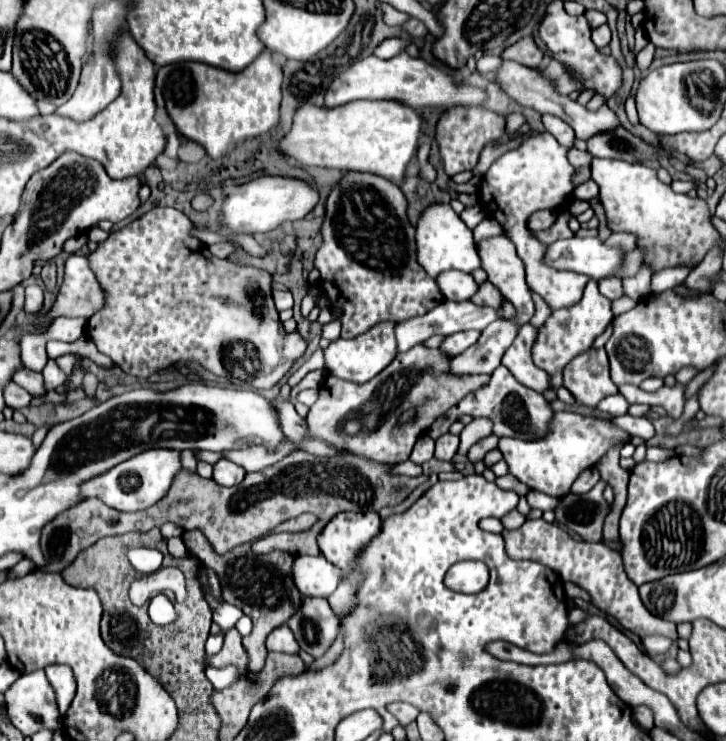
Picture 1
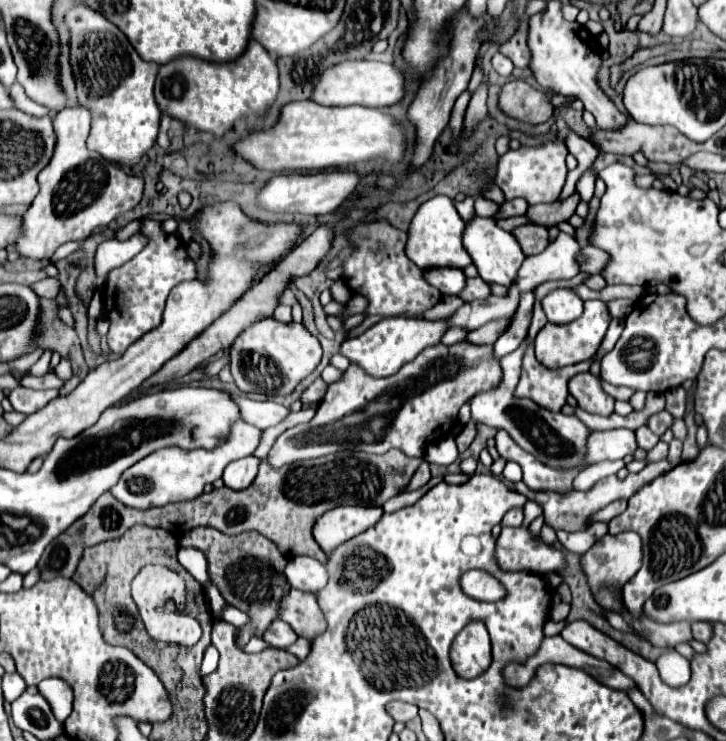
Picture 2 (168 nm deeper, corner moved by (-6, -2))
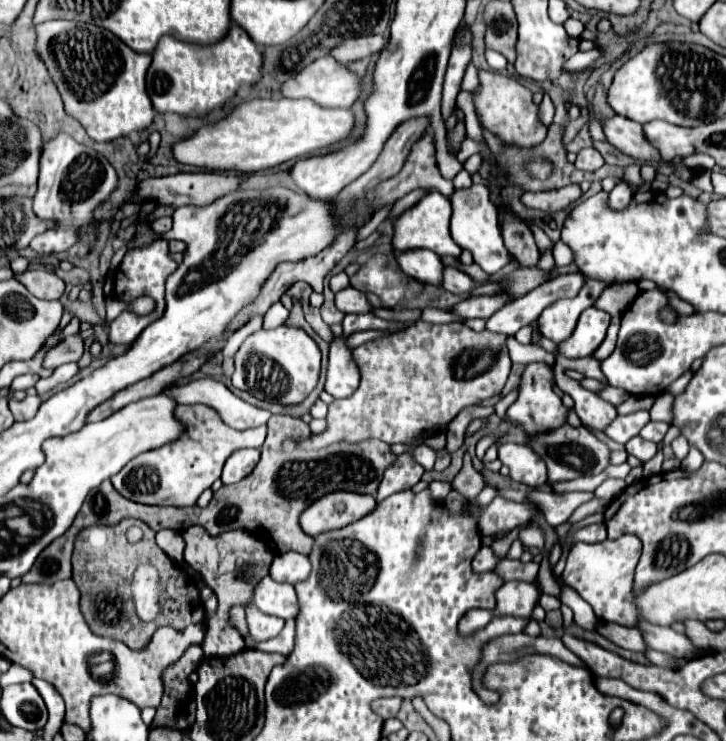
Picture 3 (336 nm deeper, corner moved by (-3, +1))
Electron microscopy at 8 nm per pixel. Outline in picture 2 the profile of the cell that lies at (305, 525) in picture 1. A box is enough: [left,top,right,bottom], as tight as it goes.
[180,528,290,648]

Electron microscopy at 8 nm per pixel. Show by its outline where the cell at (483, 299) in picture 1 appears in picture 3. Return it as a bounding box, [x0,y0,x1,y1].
[443,267,475,295]

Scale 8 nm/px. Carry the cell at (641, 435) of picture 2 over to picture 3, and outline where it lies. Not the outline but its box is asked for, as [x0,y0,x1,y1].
[625,437,657,461]

